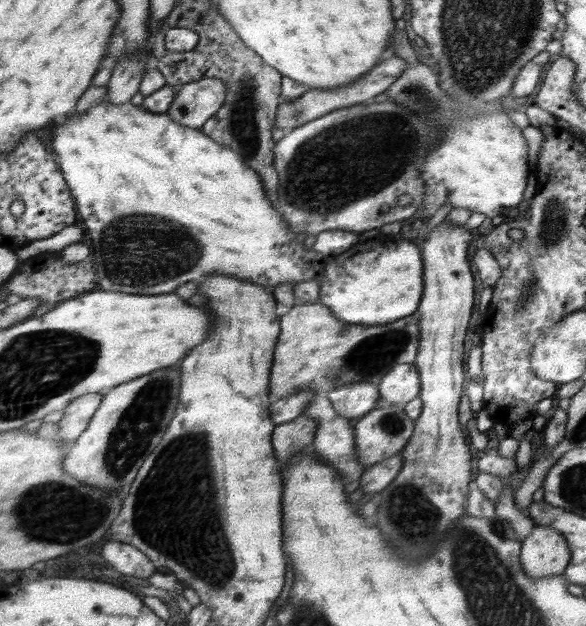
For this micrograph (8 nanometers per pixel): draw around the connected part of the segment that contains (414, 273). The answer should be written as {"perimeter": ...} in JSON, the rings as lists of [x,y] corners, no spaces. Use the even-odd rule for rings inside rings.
{"perimeter":[[[413,236],[401,237],[397,249],[383,251],[371,263],[353,267],[345,263],[347,257],[353,257],[353,248],[329,258],[325,276],[319,279],[319,302],[326,305],[337,319],[359,325],[383,325],[415,313],[423,293],[424,265],[420,243],[413,242]]]}

